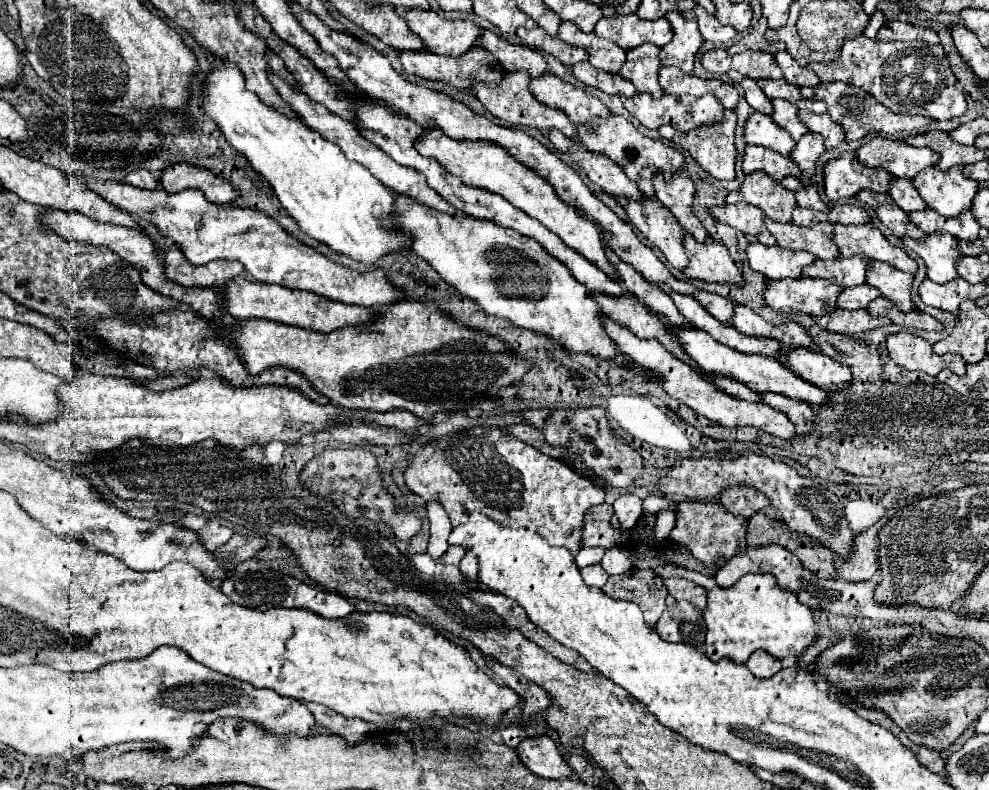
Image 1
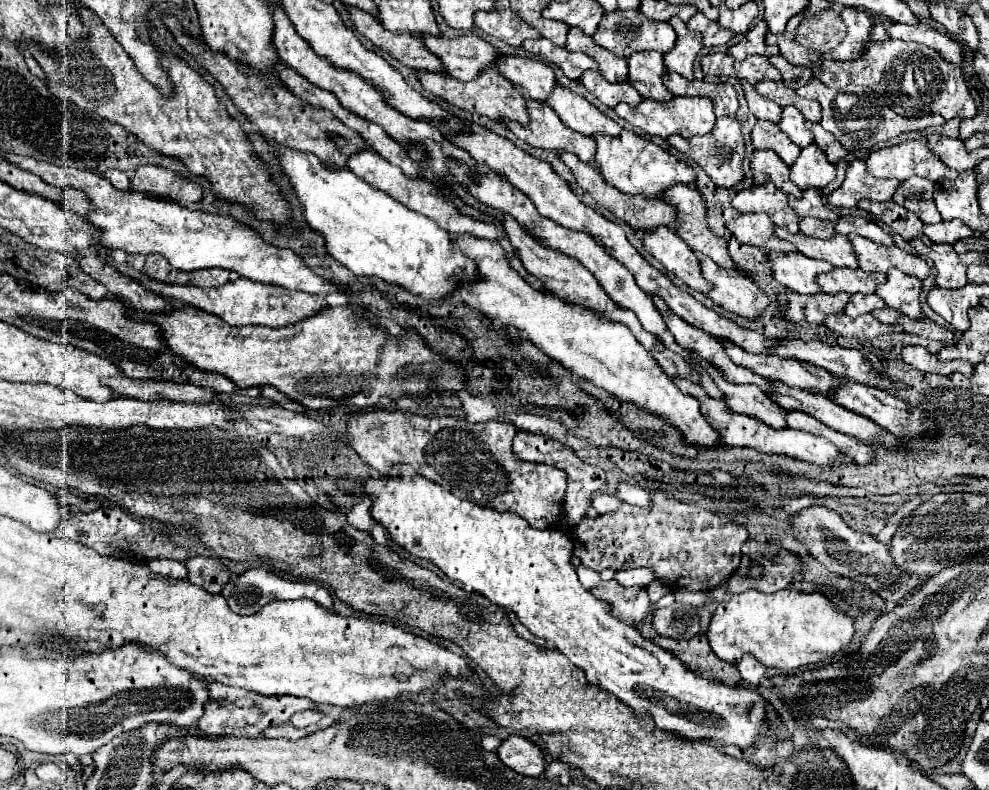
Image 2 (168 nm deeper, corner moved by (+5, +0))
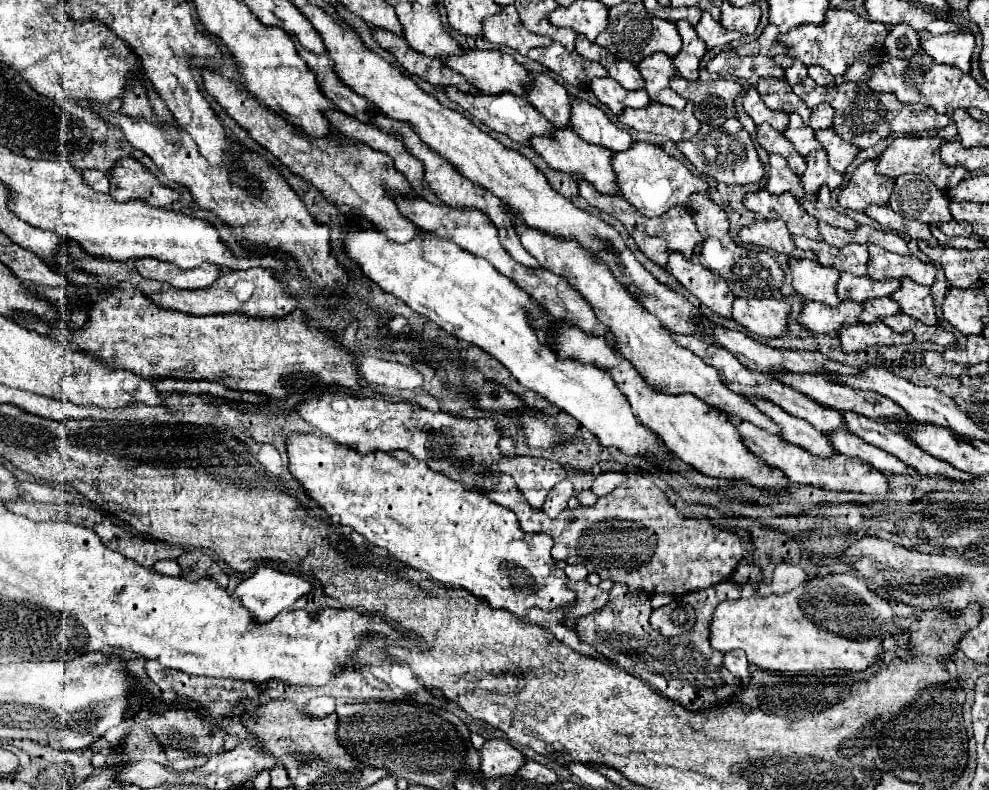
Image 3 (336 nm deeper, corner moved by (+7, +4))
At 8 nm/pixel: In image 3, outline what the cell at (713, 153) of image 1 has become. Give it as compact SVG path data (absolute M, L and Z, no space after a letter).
M730 118L722 126L716 126L716 128L712 124L702 124L694 140L680 142L678 150L692 162L692 166L702 176L710 176L724 184L742 184L744 186L750 182L758 182L764 176L764 168L762 168L762 162L758 160L750 134L746 132L746 128L740 124L738 118Z

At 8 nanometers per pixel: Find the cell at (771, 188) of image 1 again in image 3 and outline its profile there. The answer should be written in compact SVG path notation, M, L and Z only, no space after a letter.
M768 190L748 192L744 196L744 206L754 214L760 214L756 218L784 220L784 224L792 234L806 236L812 240L822 240L816 230L818 220L810 216L804 208L800 208L800 204L792 194L770 194Z

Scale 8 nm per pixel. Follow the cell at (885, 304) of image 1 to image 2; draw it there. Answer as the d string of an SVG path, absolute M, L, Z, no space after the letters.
M882 308L882 310L874 312L874 318L878 318L884 324L900 324L902 314L896 312L896 310L892 310L892 308Z

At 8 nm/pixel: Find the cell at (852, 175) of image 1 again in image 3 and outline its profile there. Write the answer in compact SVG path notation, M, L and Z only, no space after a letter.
M866 160L854 170L848 186L844 186L838 196L838 204L842 208L864 212L874 202L888 204L888 198L894 188L894 178L876 174L874 168L876 160Z

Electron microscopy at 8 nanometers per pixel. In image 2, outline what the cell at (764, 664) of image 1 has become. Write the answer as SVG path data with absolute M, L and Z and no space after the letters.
M750 654L742 656L742 660L736 666L738 666L738 672L740 672L742 680L748 682L748 684L752 684L752 686L758 686L760 684L760 678L766 672L766 668L754 656L750 656Z

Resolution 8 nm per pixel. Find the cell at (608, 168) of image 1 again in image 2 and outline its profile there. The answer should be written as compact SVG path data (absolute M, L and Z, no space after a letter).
M560 152L560 158L562 158L562 162L572 170L572 174L574 174L574 178L576 178L576 184L578 184L584 192L588 192L588 194L596 200L598 206L610 210L616 218L624 220L624 222L626 222L628 226L632 226L634 230L650 232L650 230L654 230L654 228L658 228L658 226L666 226L666 228L670 226L672 230L676 230L676 208L674 208L672 204L668 204L668 202L664 202L664 200L650 200L650 198L646 198L646 196L630 196L630 194L618 192L614 186L610 186L610 184L606 184L606 180L602 180L602 174L600 174L596 168L592 168L590 164L580 162L578 156L574 156L574 154L570 154L570 152Z

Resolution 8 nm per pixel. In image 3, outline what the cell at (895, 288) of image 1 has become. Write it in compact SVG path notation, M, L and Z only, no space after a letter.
M900 278L900 290L890 294L892 300L900 304L900 310L912 318L922 320L924 324L936 324L934 300L930 296L930 286L920 286L914 280Z

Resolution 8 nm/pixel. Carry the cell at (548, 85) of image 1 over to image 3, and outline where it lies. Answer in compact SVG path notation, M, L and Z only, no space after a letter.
M572 98L570 124L586 142L606 146L614 152L628 150L632 144L632 136L626 130L616 126L598 106L580 98Z

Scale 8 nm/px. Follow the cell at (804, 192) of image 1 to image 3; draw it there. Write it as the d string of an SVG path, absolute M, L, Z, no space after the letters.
M822 186L818 192L818 200L816 200L816 212L814 216L820 220L820 222L826 222L830 226L838 226L838 228L844 228L844 230L852 230L856 228L856 222L840 212L836 212L831 202L831 191L827 186Z

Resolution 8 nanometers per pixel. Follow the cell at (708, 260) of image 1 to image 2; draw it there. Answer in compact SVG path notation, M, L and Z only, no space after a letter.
M710 258L700 262L704 278L714 284L712 292L708 294L714 304L720 308L742 316L746 320L758 320L764 308L770 304L770 298L744 274L738 270L726 270L714 264Z

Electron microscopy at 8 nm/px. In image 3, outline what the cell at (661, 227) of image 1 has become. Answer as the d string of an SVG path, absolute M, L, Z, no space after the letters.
M678 250L668 252L668 272L702 304L722 316L730 316L734 294L728 290L724 278L716 276L712 270L700 264L694 264Z

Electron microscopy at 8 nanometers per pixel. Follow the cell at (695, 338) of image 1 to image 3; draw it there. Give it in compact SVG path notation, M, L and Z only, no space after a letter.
M840 412L840 414L842 414L842 420L844 420L844 428L846 428L846 430L850 430L854 436L860 436L860 438L866 440L868 444L878 446L878 448L884 450L884 452L892 452L896 458L900 458L904 464L916 468L920 474L942 474L942 476L952 478L952 480L958 480L958 482L972 480L972 474L964 474L962 470L952 468L948 462L930 456L928 452L924 452L922 448L918 448L912 440L908 440L908 438L904 436L904 432L896 430L894 426L886 426L884 422L878 422L878 420L872 420L872 418L860 416L860 414L856 414L856 412Z

